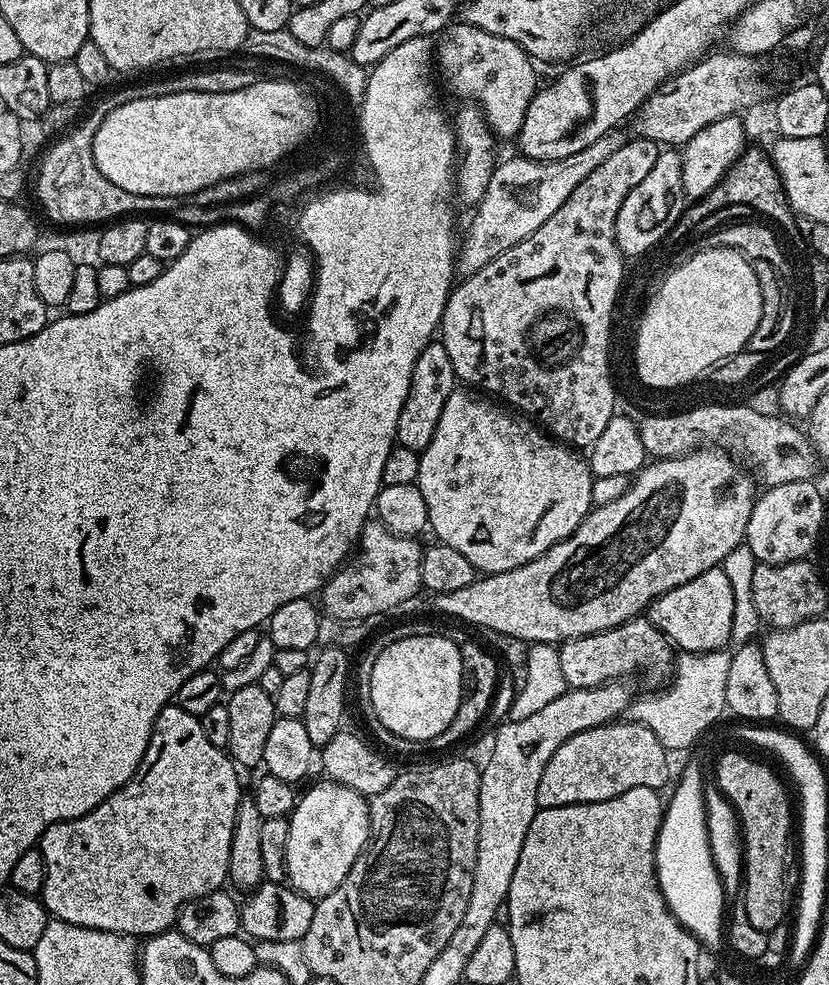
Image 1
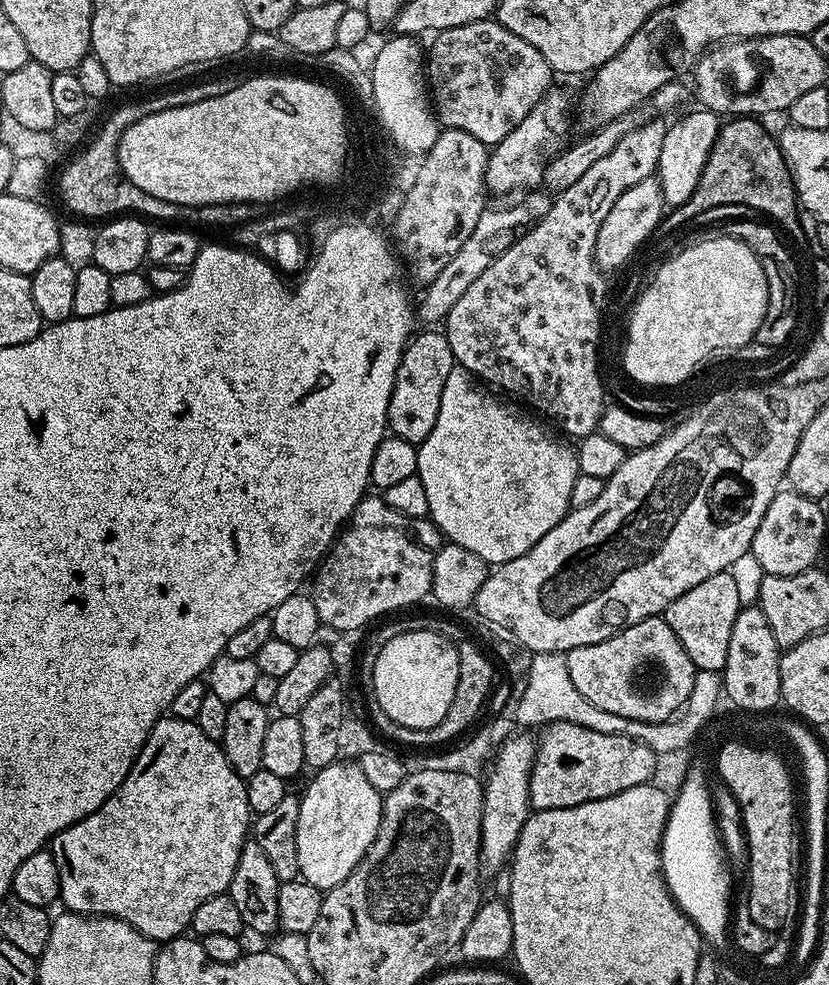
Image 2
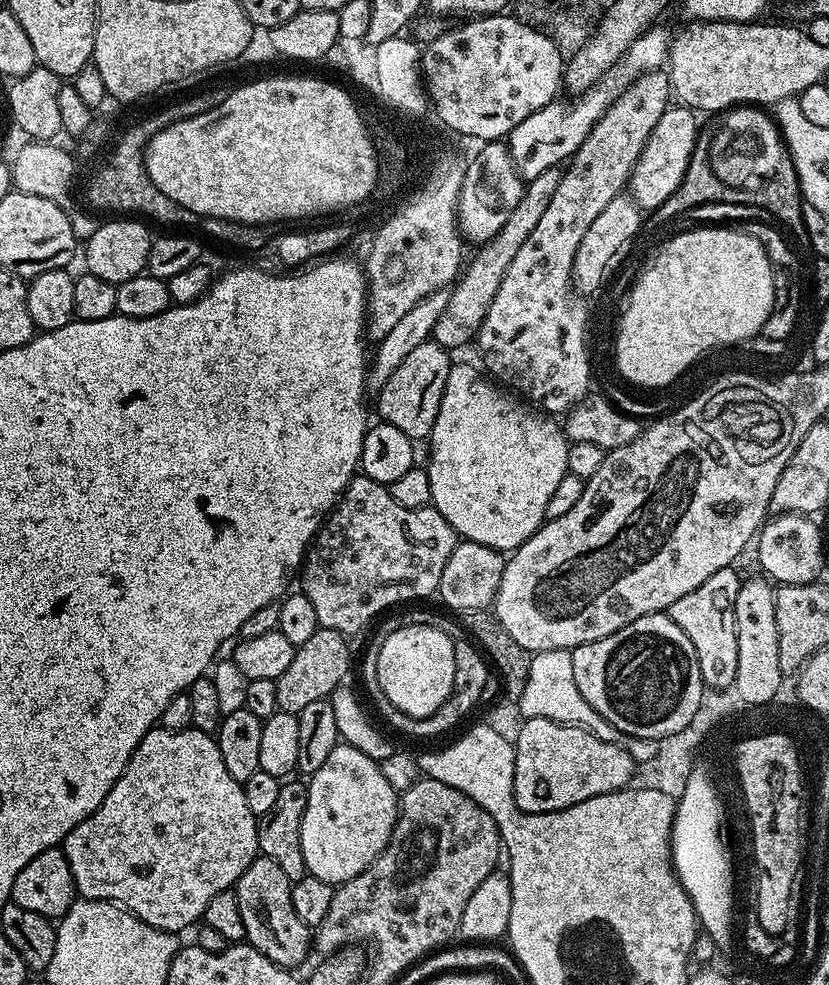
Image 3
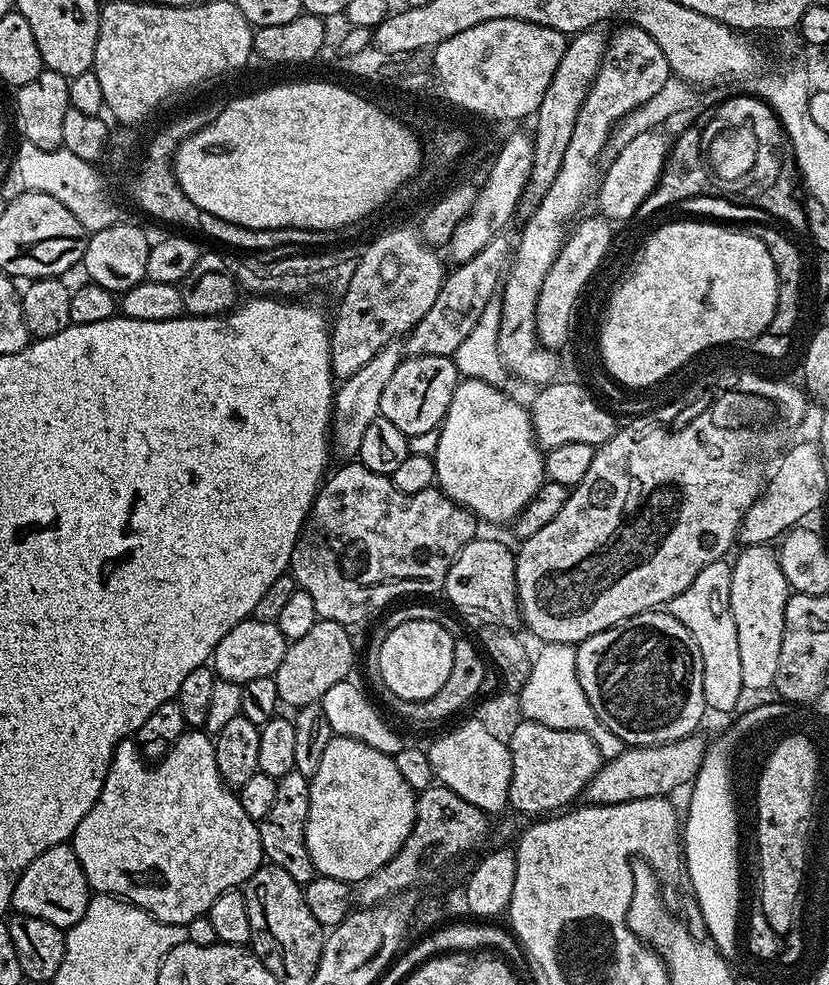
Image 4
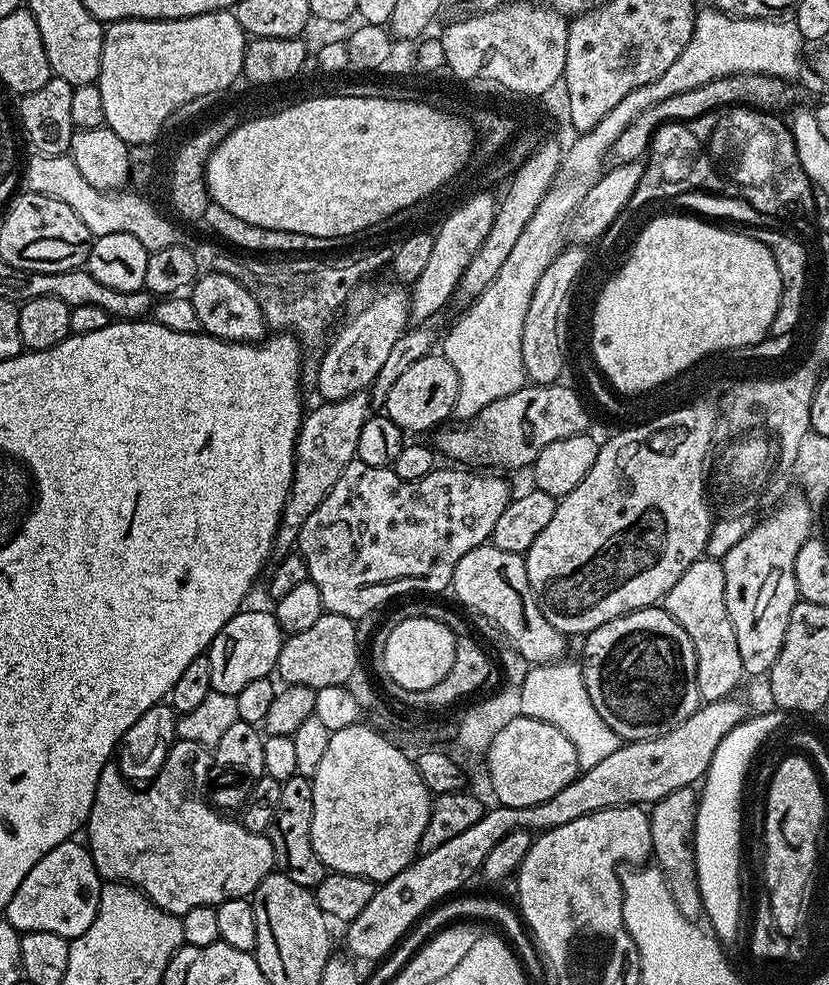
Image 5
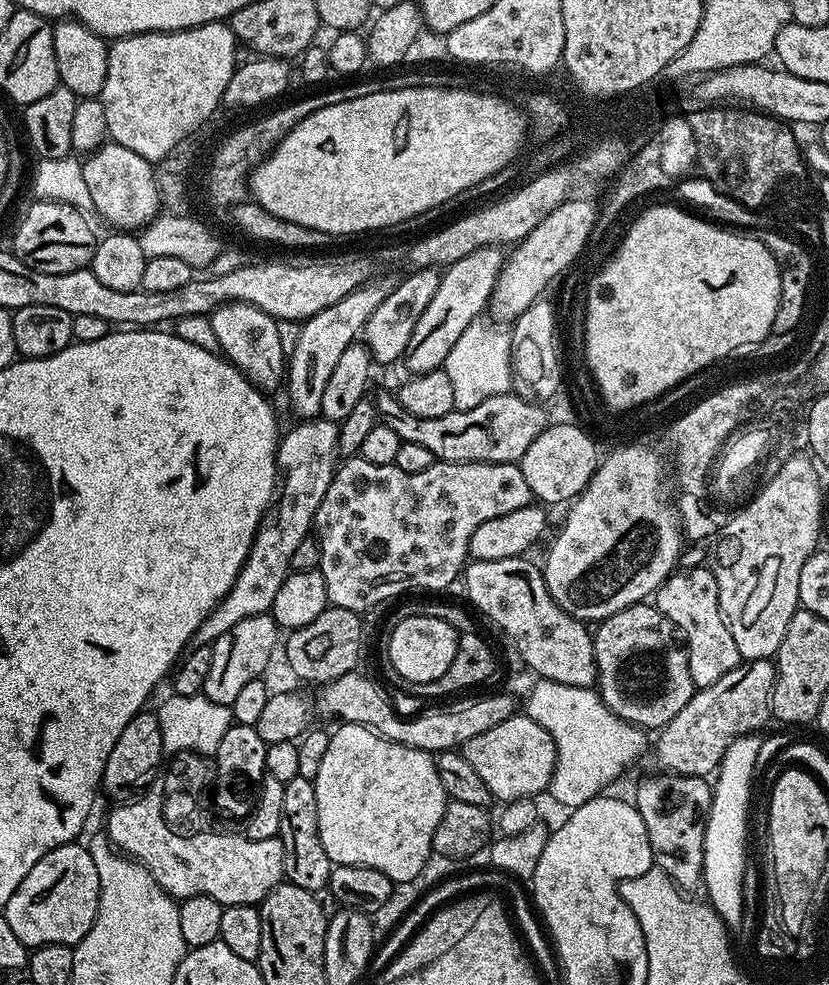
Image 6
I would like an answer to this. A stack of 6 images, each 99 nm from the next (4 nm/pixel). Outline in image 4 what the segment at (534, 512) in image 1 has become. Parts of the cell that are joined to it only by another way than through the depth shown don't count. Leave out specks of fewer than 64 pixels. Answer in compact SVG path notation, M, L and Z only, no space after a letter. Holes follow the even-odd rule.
M464 378L457 383L454 398L450 398L450 406L444 415L444 423L435 437L436 484L454 503L460 504L481 521L511 525L546 482L546 456L532 428L531 411L500 391L504 390L481 380Z

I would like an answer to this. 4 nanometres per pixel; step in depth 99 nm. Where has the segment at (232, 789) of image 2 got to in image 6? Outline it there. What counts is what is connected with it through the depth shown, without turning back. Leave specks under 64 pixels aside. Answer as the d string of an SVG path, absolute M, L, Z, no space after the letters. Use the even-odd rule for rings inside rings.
M194 752L173 755L163 765L156 779L148 785L141 800L133 804L120 802L108 816L106 831L113 848L142 865L147 872L177 901L191 896L209 896L222 905L255 904L269 896L284 880L284 851L279 838L252 840L249 836L232 832L211 832L196 828L196 791L200 788L200 767L205 757Z

